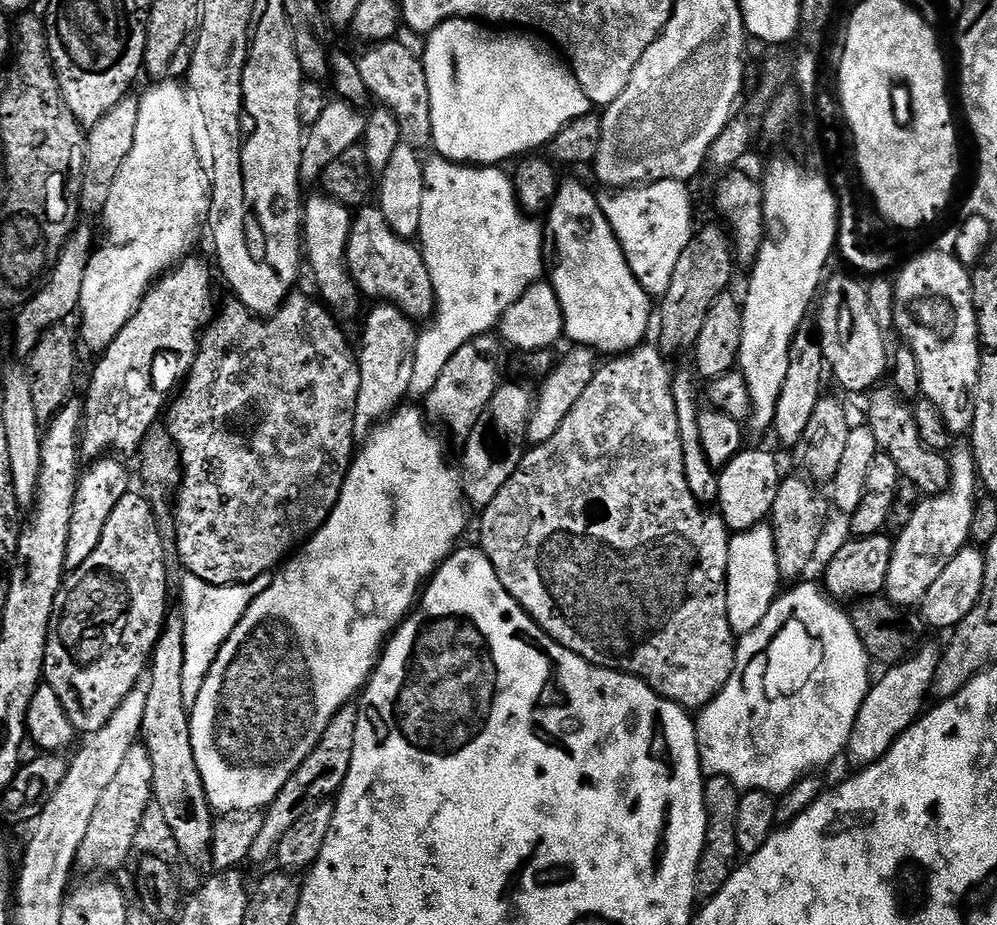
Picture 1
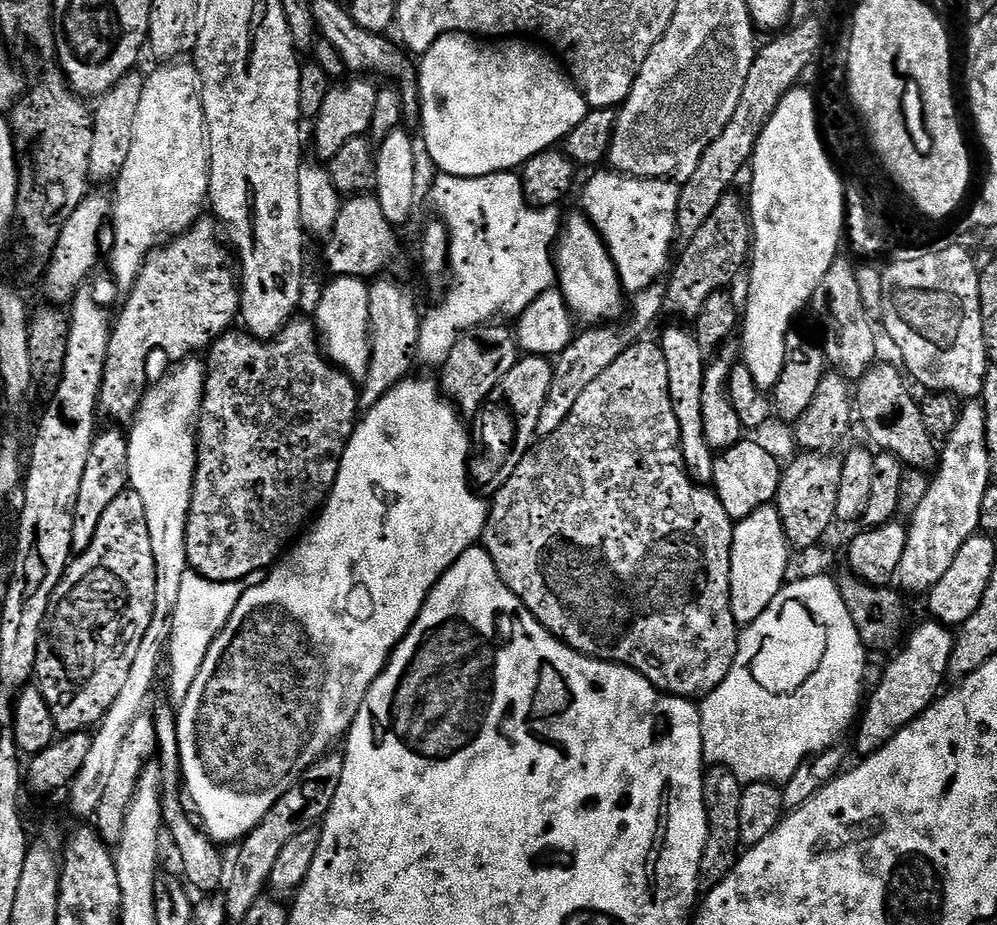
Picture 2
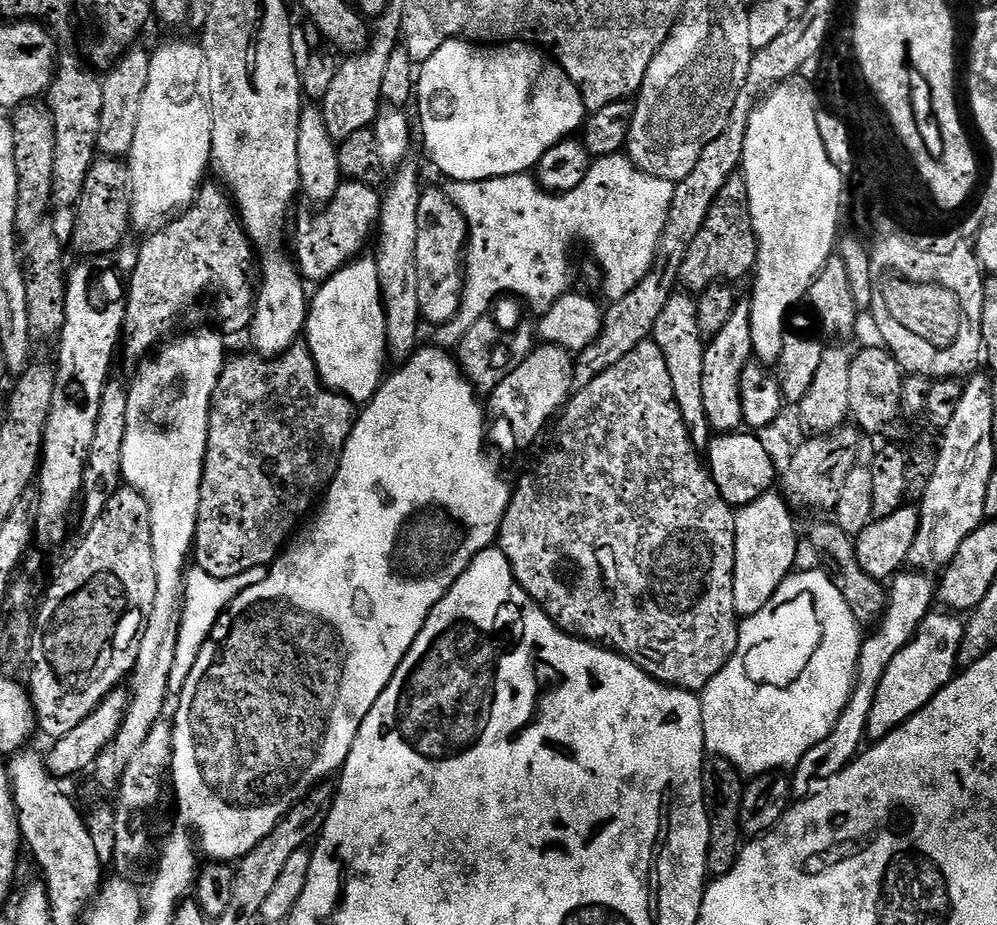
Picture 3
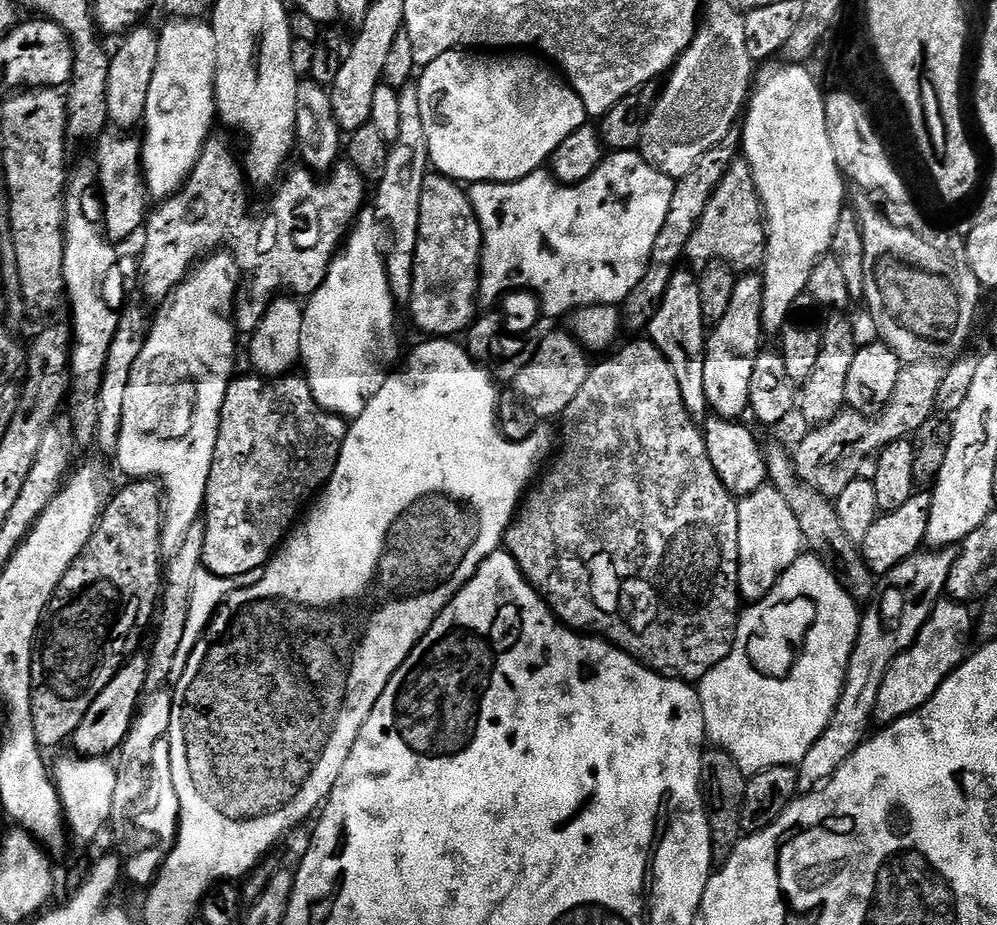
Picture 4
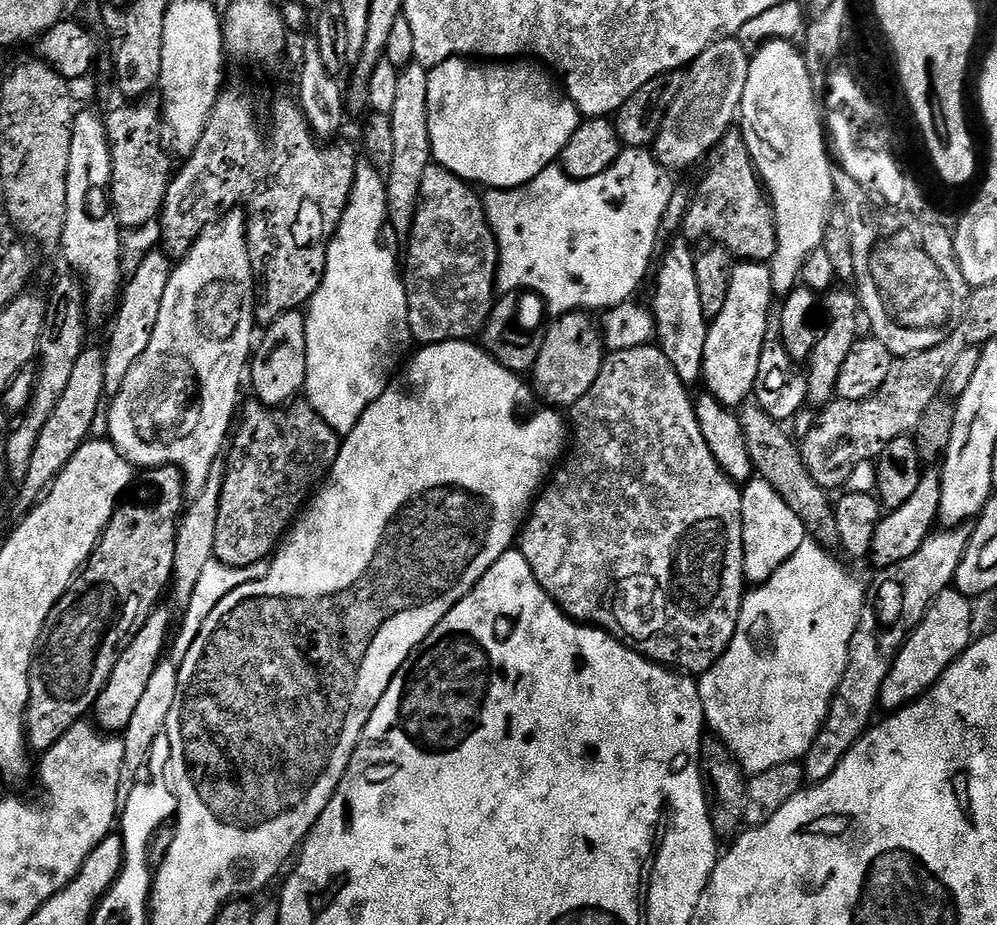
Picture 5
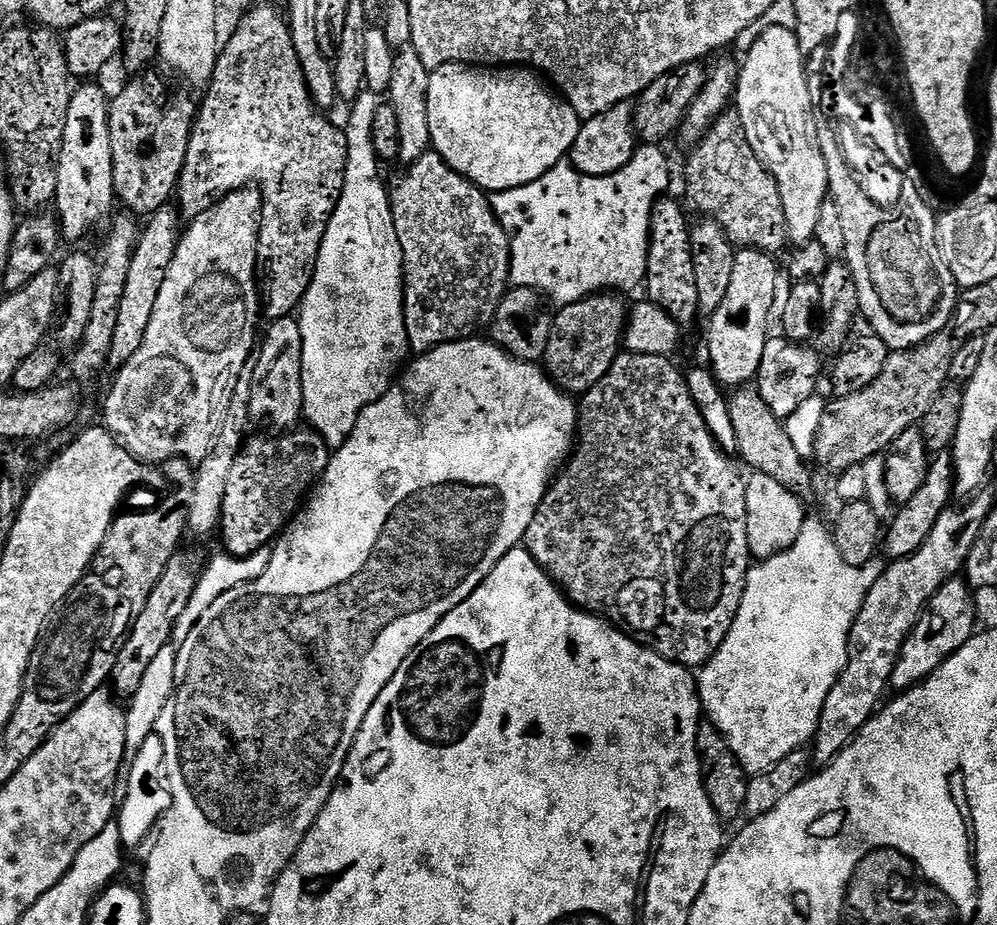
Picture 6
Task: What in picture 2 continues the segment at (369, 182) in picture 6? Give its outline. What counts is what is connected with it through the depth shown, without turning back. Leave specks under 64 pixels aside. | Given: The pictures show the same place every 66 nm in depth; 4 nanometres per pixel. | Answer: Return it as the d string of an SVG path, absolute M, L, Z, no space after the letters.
M337 276L331 282L333 284L321 294L316 304L316 330L329 361L360 382L368 373L372 353L368 284L359 276Z

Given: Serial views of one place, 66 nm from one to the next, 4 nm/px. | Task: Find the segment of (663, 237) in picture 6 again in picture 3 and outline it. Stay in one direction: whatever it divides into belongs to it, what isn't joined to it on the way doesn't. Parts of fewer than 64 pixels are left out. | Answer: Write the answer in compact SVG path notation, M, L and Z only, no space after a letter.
M684 290L673 292L670 302L666 302L666 310L662 310L662 314L658 314L658 322L654 322L651 339L656 341L658 350L662 350L662 358L666 358L666 370L670 370L670 382L674 386L674 402L682 414L686 434L698 453L707 453L714 433L706 418L706 405L702 399L702 362L706 341L698 330L696 296Z

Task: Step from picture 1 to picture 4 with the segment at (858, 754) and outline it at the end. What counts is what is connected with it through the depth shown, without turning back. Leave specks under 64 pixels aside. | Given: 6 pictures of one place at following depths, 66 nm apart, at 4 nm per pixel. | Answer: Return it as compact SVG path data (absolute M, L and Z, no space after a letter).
M942 598L934 606L912 645L902 654L898 654L890 670L886 670L882 690L878 690L874 717L877 725L898 722L898 718L906 718L906 714L930 702L930 698L934 698L938 686L942 686L944 679L959 664L964 663L970 652L968 635L971 637L974 632L974 612L968 608L971 607L967 603L951 598Z

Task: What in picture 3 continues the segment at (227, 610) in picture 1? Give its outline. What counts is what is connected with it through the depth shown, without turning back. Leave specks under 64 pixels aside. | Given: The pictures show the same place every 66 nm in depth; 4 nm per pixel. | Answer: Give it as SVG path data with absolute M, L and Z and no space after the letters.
M192 566L187 569L184 579L184 588L182 591L182 605L178 623L180 625L178 634L178 645L174 652L173 669L170 670L169 693L178 696L185 686L190 672L197 662L197 656L201 652L201 646L208 640L212 633L213 626L218 617L227 608L230 601L238 596L242 591L249 589L250 586L258 585L266 580L266 574L269 567L254 567L245 574L236 575L234 578L218 579L210 574L206 574L201 568Z

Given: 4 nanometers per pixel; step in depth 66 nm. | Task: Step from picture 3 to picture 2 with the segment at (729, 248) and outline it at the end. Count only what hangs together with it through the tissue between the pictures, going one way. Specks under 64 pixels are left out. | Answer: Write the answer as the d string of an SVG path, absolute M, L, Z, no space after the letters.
M736 194L724 196L718 210L714 210L714 214L710 214L710 218L702 222L698 234L687 240L683 247L680 257L679 252L675 257L666 280L668 289L666 308L669 313L681 316L684 319L681 321L692 322L698 314L702 314L702 302L706 302L710 294L728 286L740 271L741 273L745 271L749 263L752 251L752 225L745 205L744 208L740 205Z

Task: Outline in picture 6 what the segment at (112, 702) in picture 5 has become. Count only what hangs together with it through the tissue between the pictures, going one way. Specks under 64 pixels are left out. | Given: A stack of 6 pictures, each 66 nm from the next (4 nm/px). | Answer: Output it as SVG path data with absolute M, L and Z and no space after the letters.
M184 550L177 551L176 555L170 558L166 570L162 570L162 578L158 578L158 586L154 586L150 598L146 598L146 607L142 609L142 614L138 614L138 622L134 622L126 638L126 646L122 646L118 654L118 662L114 662L111 683L116 684L115 691L121 697L131 698L135 694L149 665L152 665L162 648L173 639L175 623L190 603L197 577L196 560L192 556L187 556Z

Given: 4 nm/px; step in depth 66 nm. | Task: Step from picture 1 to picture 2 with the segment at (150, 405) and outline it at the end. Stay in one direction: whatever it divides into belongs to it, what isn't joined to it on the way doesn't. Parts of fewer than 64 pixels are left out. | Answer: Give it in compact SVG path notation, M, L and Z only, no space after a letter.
M202 216L192 224L188 231L181 234L181 236L173 236L171 240L167 241L163 246L154 249L154 251L144 259L144 265L138 274L138 278L132 283L131 288L127 289L126 296L128 296L128 301L125 302L124 309L121 310L120 316L118 312L118 315L115 317L112 326L112 337L106 350L106 366L104 367L104 377L102 378L102 386L100 387L100 402L98 408L103 415L105 412L105 414L112 419L109 421L124 422L120 420L125 420L125 422L128 422L135 417L136 412L140 408L140 399L144 397L145 392L147 392L150 387L148 367L155 362L156 352L164 352L165 358L172 360L171 362L187 360L193 354L200 354L200 351L203 353L218 337L226 335L233 325L235 325L232 323L237 323L240 314L240 290L237 280L238 270L233 253L222 242L222 245L218 242L218 234L220 235L217 221L213 217Z

